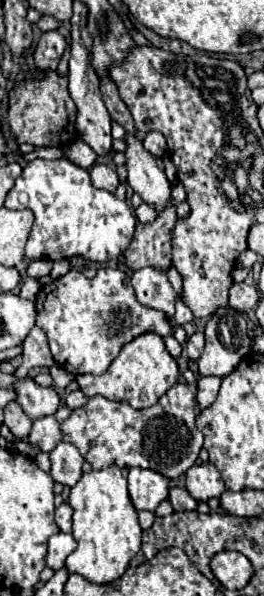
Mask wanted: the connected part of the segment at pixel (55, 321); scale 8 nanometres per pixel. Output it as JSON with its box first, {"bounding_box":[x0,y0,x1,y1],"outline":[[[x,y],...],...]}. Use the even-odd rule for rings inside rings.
{"bounding_box":[36,268,172,374],"outline":[[[72,268],[66,276],[42,286],[36,298],[36,326],[46,332],[52,358],[70,374],[104,374],[120,348],[140,334],[154,332],[162,338],[172,334],[166,314],[140,306],[134,296],[130,274],[120,268],[100,268],[94,278],[86,278]]]}

